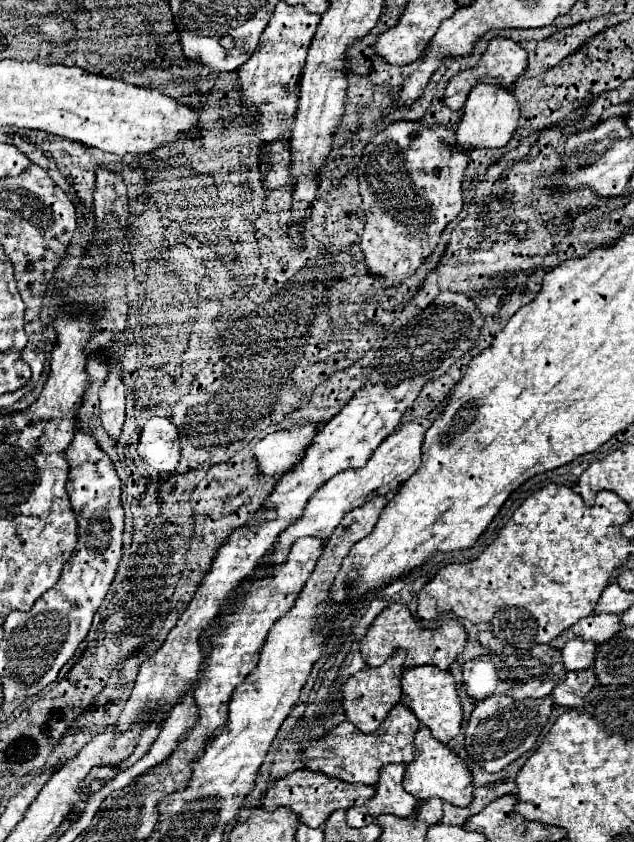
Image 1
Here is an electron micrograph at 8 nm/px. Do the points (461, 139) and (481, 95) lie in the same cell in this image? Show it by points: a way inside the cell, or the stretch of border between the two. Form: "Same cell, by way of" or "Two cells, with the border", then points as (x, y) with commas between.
Same cell, by way of (478, 117)

